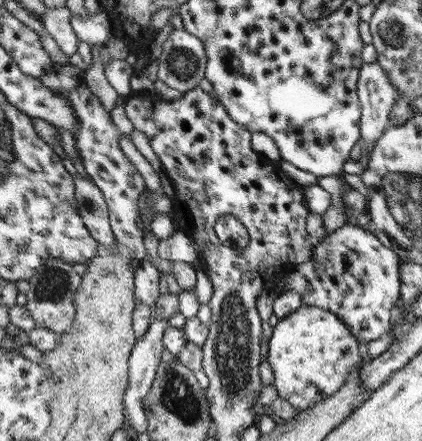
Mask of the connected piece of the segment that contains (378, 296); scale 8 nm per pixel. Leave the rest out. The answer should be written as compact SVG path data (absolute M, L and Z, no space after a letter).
M346 223L315 244L311 261L294 268L284 292L300 295L303 306L320 307L338 315L361 341L378 340L392 327L391 315L401 300L399 255L376 238L375 233Z

